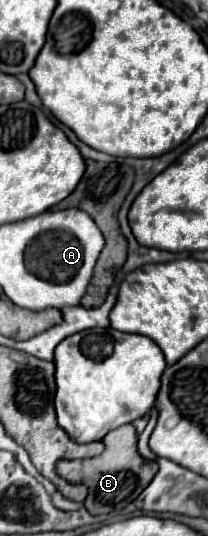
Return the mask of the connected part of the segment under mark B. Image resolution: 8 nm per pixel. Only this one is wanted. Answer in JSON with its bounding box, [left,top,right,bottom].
[56,424,158,516]

